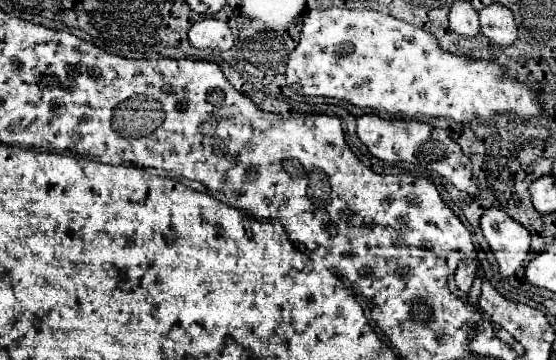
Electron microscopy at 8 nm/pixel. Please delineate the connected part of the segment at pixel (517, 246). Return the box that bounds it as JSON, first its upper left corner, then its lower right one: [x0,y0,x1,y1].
[481,208,531,278]

